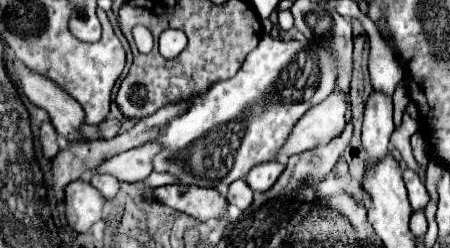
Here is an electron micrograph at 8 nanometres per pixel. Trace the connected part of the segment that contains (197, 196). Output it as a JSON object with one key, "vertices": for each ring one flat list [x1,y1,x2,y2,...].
{"vertices":[[160,186,152,190,152,198,202,222,222,218,228,208,228,200,218,190,202,186]]}

